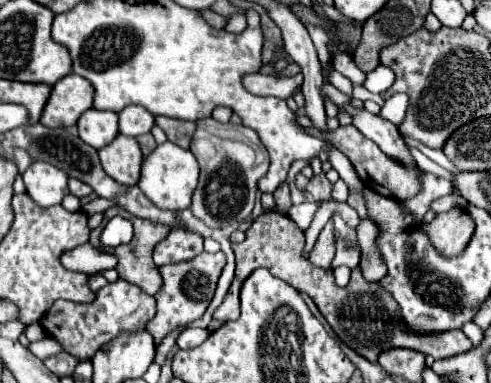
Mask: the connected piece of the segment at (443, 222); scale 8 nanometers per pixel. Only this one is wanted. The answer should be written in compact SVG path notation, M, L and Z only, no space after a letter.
M454 208L450 212L438 214L430 224L426 224L424 230L436 250L440 250L444 256L454 256L468 244L468 238L472 238L474 222L468 218L468 212Z

